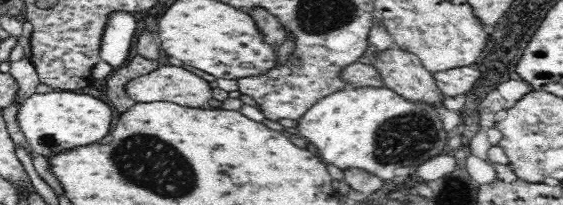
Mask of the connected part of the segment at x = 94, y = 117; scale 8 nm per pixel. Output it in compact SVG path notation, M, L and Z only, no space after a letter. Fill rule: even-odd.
M73 90L35 92L19 106L16 116L27 144L46 158L55 157L56 153L63 153L66 149L101 141L103 137L107 137L113 121L113 111L103 100Z

